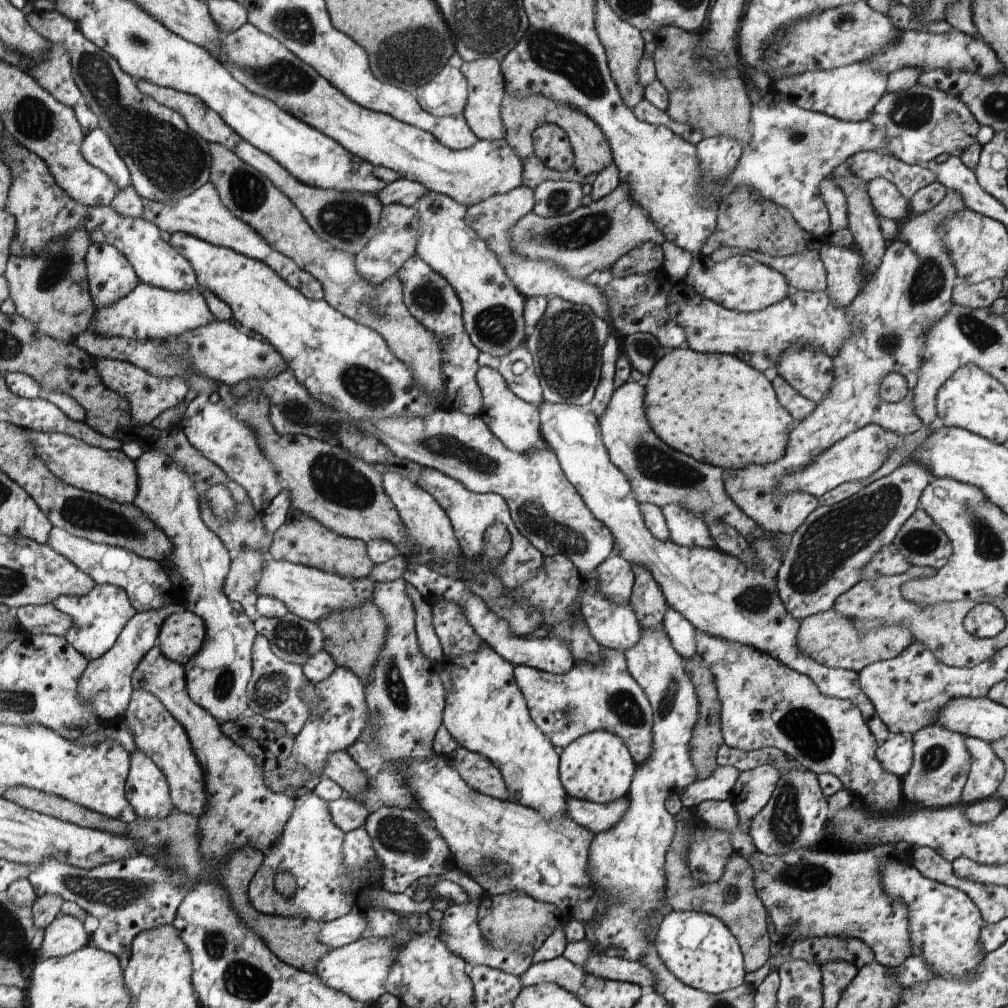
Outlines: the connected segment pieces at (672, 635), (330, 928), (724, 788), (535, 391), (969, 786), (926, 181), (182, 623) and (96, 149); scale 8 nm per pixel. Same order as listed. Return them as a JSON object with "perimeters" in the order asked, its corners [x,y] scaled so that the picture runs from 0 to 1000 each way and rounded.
{"perimeters":[[[[664,602],[660,611],[660,628],[672,644],[679,657],[687,654],[691,647],[690,621],[681,615],[677,608]]],[[[351,902],[337,912],[322,915],[319,918],[317,932],[330,942],[361,931],[360,926],[363,923],[363,911]]],[[[724,759],[712,761],[702,773],[690,775],[676,786],[665,788],[659,794],[659,802],[671,810],[678,800],[688,805],[696,795],[720,795],[726,792],[727,780],[734,766]]],[[[522,341],[504,352],[491,354],[486,350],[476,351],[476,363],[493,367],[518,397],[535,402],[539,398],[539,387],[532,371],[527,349]]],[[[957,730],[957,739],[961,744],[963,757],[953,786],[953,797],[959,800],[985,790],[997,769],[997,758],[977,734]]],[[[853,150],[842,158],[842,167],[853,179],[860,183],[869,176],[877,176],[888,183],[900,198],[930,179],[920,165],[902,164],[885,154],[869,150]]],[[[183,604],[164,613],[156,637],[166,654],[184,660],[202,641],[203,629],[200,612]]],[[[99,125],[92,128],[82,144],[82,155],[100,167],[119,188],[130,184],[129,170],[108,133]]]]}

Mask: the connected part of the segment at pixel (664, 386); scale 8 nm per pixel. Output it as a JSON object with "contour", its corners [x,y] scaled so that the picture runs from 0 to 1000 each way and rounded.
{"contour":[[[681,343],[667,346],[666,348],[663,348],[661,352],[656,353],[656,356],[652,360],[649,360],[648,367],[641,373],[638,381],[640,384],[640,410],[643,414],[645,425],[648,426],[661,440],[668,442],[675,448],[681,449],[690,456],[712,461],[714,464],[722,467],[724,465],[742,463],[745,460],[759,461],[767,459],[779,451],[783,433],[786,431],[790,417],[775,401],[775,398],[771,396],[770,386],[758,370],[752,368],[730,352],[723,352],[720,350],[693,350]]]}

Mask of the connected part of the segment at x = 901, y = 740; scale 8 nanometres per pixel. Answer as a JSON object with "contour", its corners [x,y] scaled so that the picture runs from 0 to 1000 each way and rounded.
{"contour":[[[897,728],[883,730],[869,743],[869,752],[882,767],[896,771],[906,757],[905,739],[904,730]]]}

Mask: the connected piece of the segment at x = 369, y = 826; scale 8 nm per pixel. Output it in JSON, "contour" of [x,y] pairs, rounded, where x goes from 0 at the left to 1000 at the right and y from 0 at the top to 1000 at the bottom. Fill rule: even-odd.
{"contour":[[[377,801],[367,806],[360,817],[370,832],[374,851],[380,855],[378,877],[388,886],[401,886],[419,870],[435,869],[448,861],[445,851],[448,845],[429,813],[419,806],[395,801]]]}

